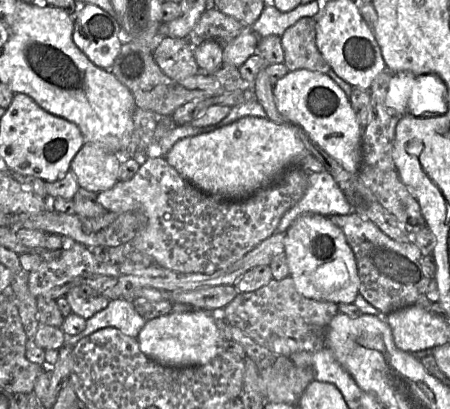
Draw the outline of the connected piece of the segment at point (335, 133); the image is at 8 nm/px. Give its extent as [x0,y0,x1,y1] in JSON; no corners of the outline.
[273,69,363,174]

